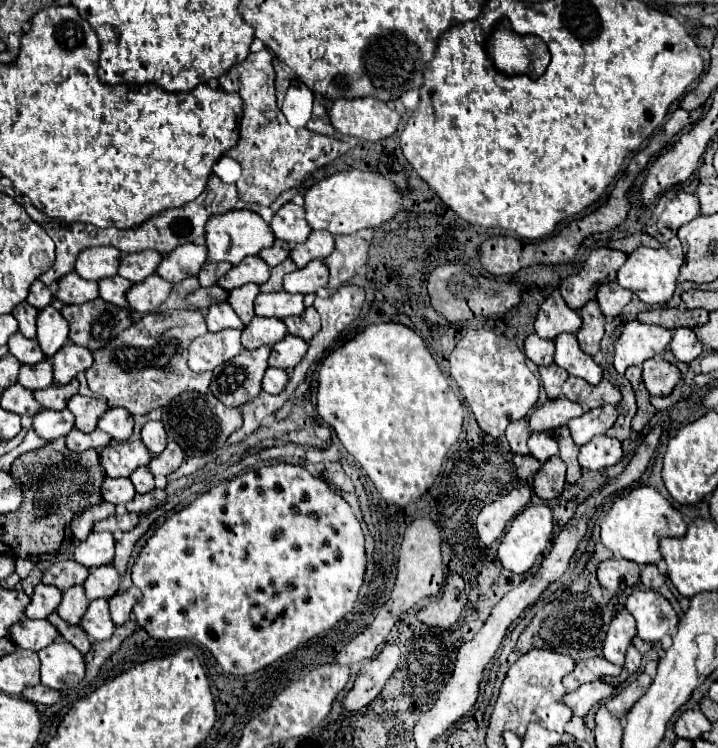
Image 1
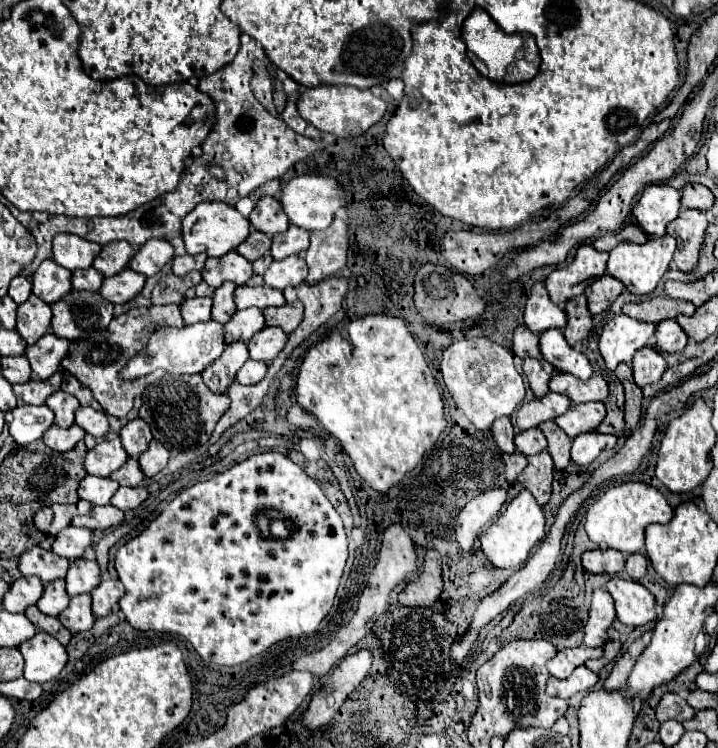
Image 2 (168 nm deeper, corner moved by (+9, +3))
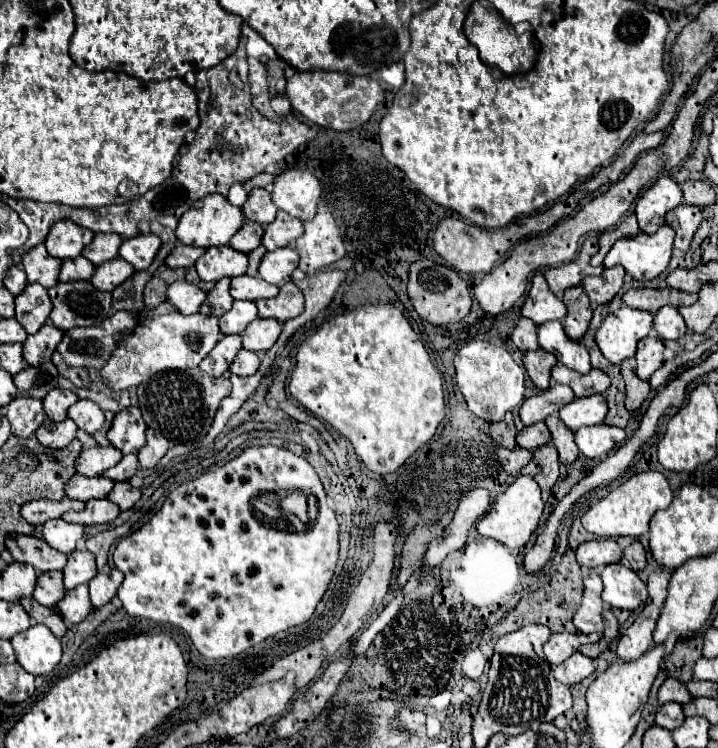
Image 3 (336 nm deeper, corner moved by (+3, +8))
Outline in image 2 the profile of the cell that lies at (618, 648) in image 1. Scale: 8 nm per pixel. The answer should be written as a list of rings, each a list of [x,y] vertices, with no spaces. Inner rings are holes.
[[[593,589],[589,619],[585,621],[583,643],[587,647],[603,647],[607,643],[607,629],[615,621],[615,605],[605,589]]]

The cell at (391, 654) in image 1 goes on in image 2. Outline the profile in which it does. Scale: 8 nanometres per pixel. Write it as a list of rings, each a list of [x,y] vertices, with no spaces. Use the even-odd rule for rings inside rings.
[[[361,649],[353,655],[347,655],[327,677],[319,691],[311,695],[309,707],[301,713],[301,725],[315,729],[327,725],[337,709],[343,705],[347,695],[365,679],[371,669],[371,653]]]

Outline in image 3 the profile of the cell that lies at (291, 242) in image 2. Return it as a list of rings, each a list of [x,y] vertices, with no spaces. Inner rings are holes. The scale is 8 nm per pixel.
[[[279,212],[277,218],[265,228],[263,246],[267,250],[291,246],[293,240],[297,240],[297,236],[301,236],[301,232],[305,232],[301,220],[297,220],[295,216],[289,216],[285,212]]]

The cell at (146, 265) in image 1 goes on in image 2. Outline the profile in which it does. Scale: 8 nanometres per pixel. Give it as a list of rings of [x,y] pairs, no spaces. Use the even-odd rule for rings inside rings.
[[[109,241],[107,245],[103,245],[101,253],[95,257],[93,267],[97,271],[101,271],[105,277],[117,275],[119,271],[123,271],[127,267],[127,261],[131,259],[133,251],[135,251],[135,247],[127,245],[127,241]]]

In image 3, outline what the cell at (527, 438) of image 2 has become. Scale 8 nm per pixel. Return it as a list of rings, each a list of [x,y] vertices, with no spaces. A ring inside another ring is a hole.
[[[537,422],[533,426],[525,426],[517,434],[517,446],[525,448],[525,450],[537,450],[539,446],[547,444],[549,440],[551,440],[551,432],[543,422]]]

